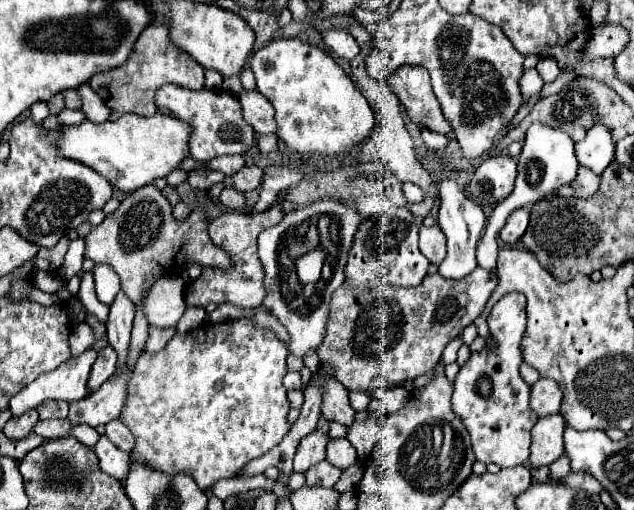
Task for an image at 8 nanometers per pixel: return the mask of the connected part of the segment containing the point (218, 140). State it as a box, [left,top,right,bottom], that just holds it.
[155,84,257,162]

